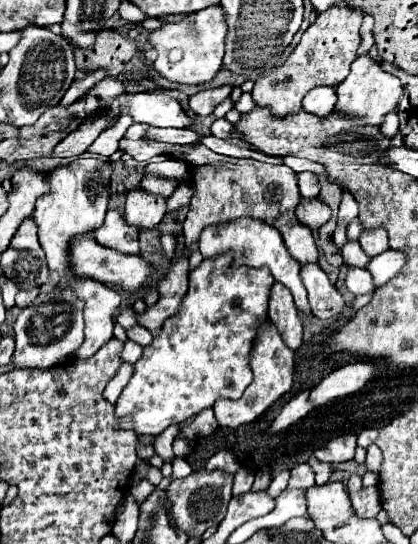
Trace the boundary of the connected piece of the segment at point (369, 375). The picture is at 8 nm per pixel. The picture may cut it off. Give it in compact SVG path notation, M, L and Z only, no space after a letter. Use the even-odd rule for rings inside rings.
M356 361L346 367L340 367L310 389L310 403L314 407L322 407L330 401L356 393L364 387L366 381L374 379L374 373L376 373L374 365L366 361Z

